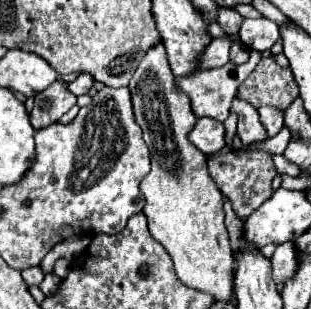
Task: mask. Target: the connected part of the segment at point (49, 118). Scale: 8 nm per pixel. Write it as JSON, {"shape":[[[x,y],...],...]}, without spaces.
{"shape":[[[55,80],[51,88],[35,94],[35,108],[31,110],[31,124],[35,130],[55,124],[69,108],[77,104],[77,96],[67,92],[67,82]]]}

